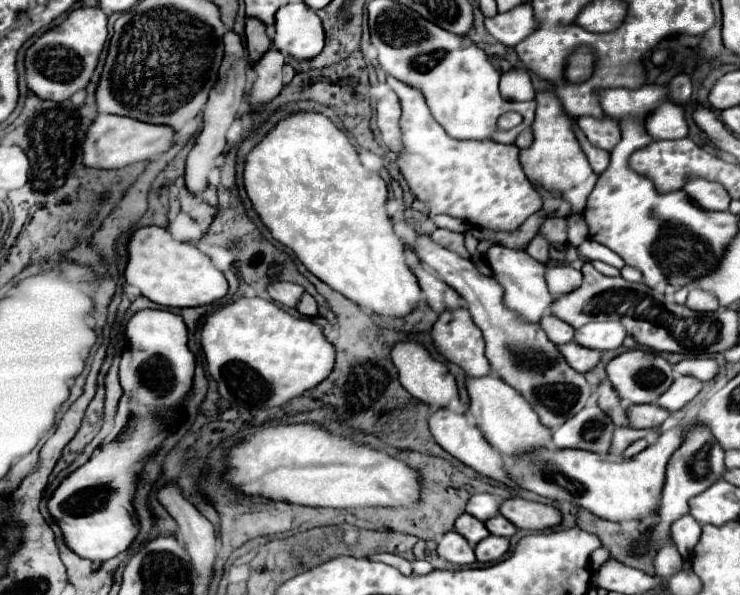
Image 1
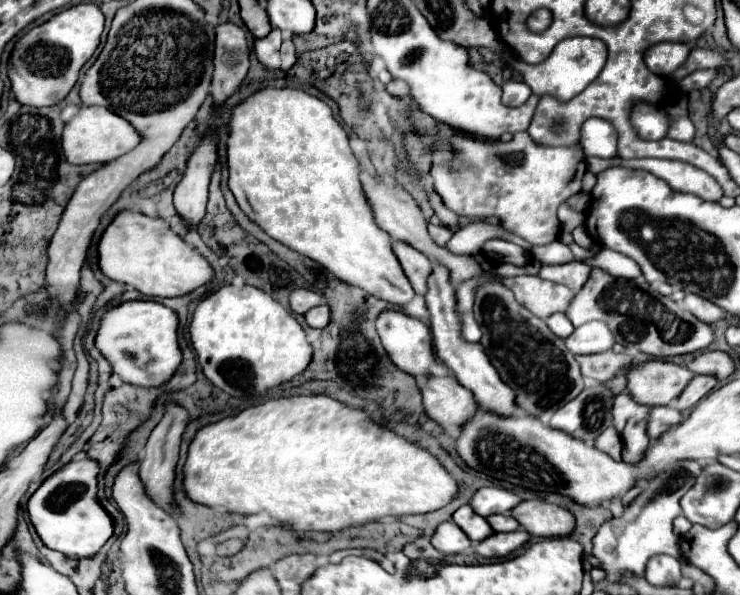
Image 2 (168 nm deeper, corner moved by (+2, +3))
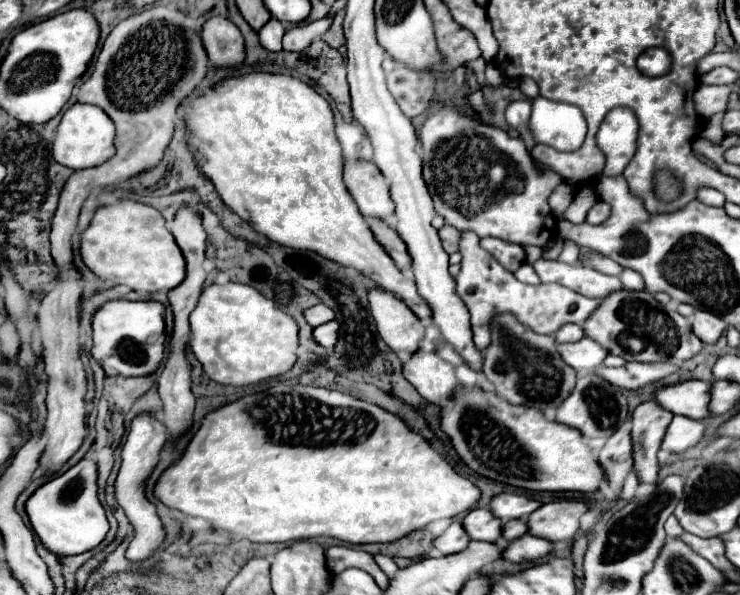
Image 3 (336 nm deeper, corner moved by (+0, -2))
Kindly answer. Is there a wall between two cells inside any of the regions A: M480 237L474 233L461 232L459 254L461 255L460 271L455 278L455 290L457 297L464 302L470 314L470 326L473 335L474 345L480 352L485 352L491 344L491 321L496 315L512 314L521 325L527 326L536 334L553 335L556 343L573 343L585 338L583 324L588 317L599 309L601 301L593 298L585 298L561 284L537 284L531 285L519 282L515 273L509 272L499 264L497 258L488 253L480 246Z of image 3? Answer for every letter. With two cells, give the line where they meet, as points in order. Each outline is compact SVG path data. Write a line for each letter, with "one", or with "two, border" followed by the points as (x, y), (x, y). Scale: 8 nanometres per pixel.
A: two, border (582, 325), (579, 323), (565, 323), (554, 335)

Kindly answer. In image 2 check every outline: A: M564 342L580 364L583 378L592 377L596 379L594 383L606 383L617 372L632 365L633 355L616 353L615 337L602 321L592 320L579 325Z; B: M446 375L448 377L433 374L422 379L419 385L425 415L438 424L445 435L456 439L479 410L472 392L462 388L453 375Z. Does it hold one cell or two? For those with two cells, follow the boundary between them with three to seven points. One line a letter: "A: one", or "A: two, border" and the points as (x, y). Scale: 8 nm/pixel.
A: two, border (614, 349), (594, 352), (575, 355)
B: one

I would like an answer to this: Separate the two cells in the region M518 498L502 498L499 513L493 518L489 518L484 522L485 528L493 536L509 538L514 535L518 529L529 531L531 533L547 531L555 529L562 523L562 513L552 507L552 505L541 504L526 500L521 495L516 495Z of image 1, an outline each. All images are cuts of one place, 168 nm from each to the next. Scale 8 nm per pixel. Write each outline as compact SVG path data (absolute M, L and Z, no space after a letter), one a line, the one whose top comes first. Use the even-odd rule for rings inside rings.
M521 495L516 496L518 496L518 498L508 498L508 500L502 498L499 513L504 516L504 518L507 518L509 522L512 522L517 530L521 529L536 533L555 529L562 523L562 513L558 509L552 507L552 505L526 500Z
M500 513L486 520L484 525L493 536L509 538L517 532L516 526Z

